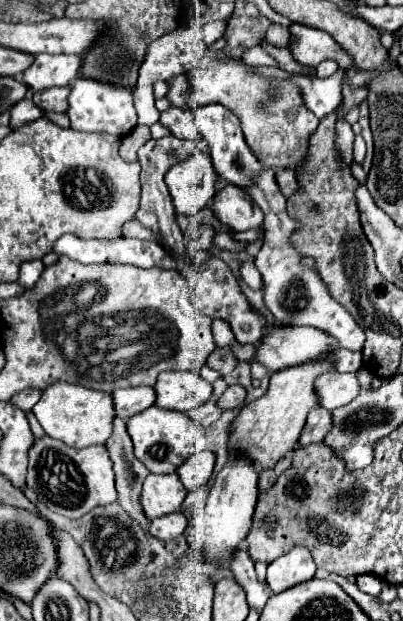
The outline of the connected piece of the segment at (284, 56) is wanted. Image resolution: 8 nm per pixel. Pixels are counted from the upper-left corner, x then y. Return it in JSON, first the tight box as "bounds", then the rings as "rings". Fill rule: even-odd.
{"bounds":[259,38,316,75],"rings":[[[265,38],[259,41],[259,45],[278,62],[282,70],[290,73],[302,73],[303,75],[308,75],[308,73],[316,75],[316,67],[297,63],[288,48],[275,47],[269,44]]]}

